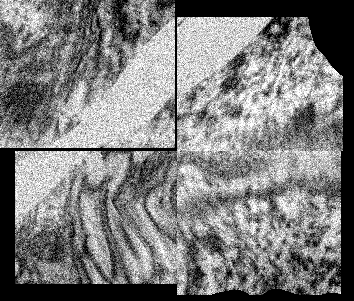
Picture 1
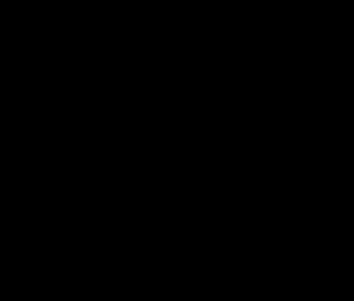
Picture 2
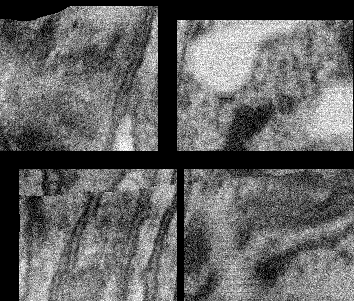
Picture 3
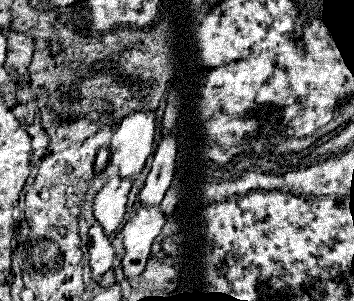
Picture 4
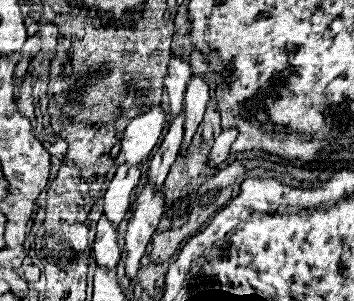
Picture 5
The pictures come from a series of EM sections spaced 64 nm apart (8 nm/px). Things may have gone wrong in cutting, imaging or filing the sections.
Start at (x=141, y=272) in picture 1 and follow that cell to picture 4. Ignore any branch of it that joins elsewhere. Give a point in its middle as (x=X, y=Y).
(x=163, y=168)

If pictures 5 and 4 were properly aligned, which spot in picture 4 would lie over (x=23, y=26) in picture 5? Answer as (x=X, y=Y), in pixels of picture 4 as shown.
(x=0, y=34)

